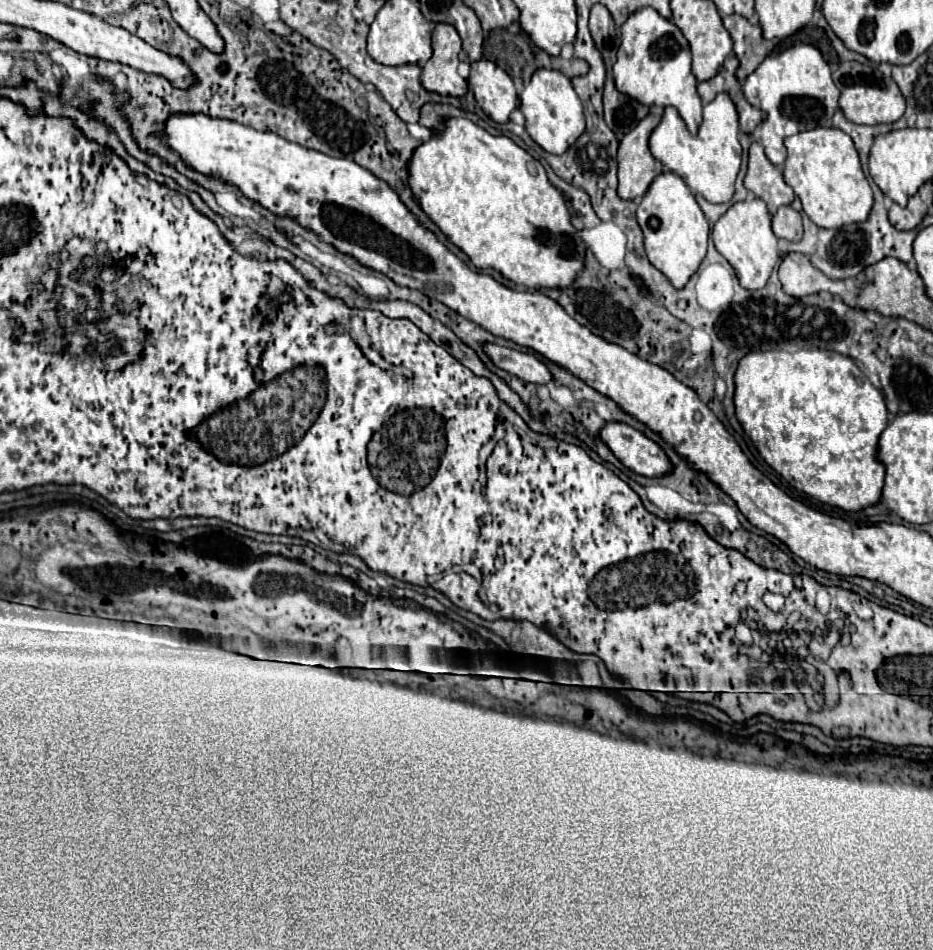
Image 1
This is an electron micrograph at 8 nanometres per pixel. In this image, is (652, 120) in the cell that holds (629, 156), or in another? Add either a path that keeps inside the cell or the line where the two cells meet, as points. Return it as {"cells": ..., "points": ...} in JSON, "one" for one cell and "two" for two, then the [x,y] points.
{"cells":"one","points":[[644,136]]}

